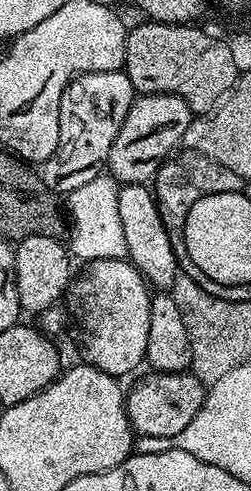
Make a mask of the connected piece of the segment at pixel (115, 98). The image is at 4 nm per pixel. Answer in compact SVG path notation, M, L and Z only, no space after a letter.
M124 70L116 72L84 72L74 77L60 98L60 138L56 150L43 160L40 175L44 186L48 186L55 194L69 194L72 190L80 190L84 182L92 182L92 178L103 175L106 159L112 150L112 142L116 142L116 134L120 134L120 126L124 126L124 118L134 104L136 93L128 74Z

